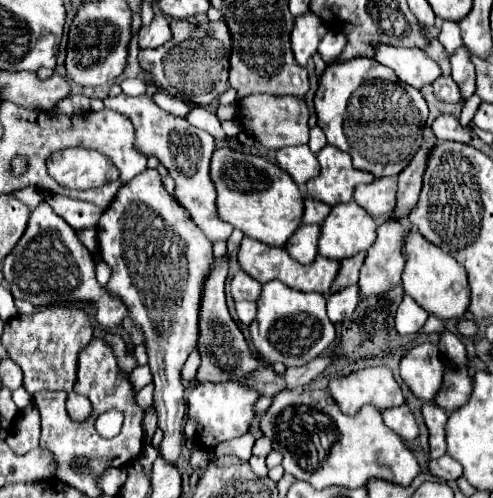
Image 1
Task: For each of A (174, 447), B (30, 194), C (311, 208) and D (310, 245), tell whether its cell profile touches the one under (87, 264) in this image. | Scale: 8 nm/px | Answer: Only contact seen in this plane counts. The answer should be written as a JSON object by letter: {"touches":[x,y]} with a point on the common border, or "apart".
{"A":{"touches":[117,297]},"B":{"touches":[37,204]},"C":"apart","D":"apart"}

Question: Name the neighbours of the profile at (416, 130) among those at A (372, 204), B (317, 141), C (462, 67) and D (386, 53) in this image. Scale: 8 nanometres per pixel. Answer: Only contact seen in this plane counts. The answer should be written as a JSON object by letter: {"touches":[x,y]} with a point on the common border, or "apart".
{"A":{"touches":[385,176]},"B":{"touches":[323,133]},"C":"apart","D":{"touches":[395,73]}}

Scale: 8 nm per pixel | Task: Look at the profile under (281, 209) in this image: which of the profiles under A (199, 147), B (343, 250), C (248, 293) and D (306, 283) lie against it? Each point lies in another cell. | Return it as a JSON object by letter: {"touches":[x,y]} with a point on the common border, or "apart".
{"A":{"touches":[216,193]},"B":"apart","C":"apart","D":{"touches":[263,242]}}

